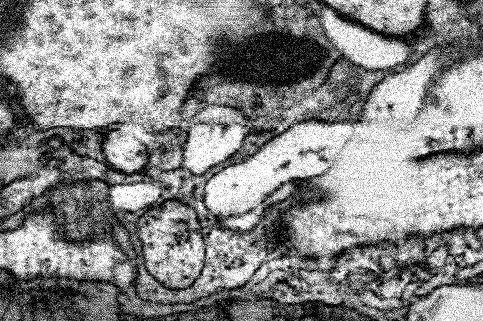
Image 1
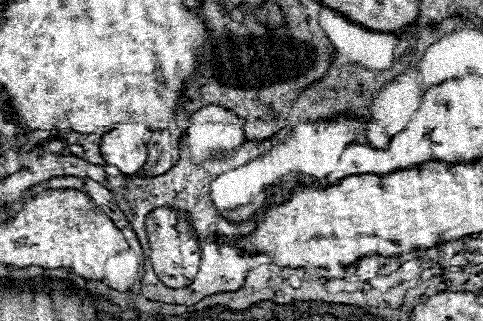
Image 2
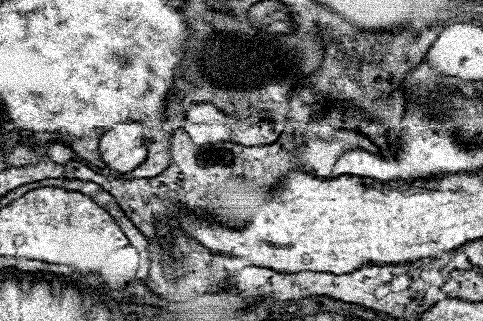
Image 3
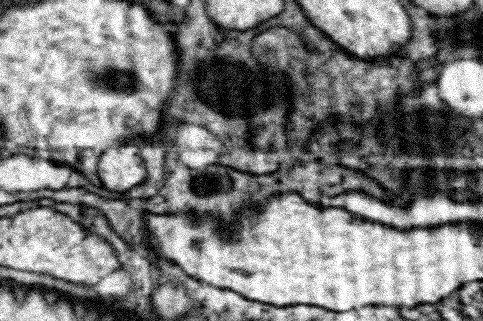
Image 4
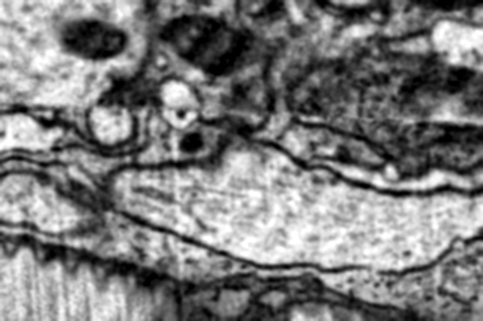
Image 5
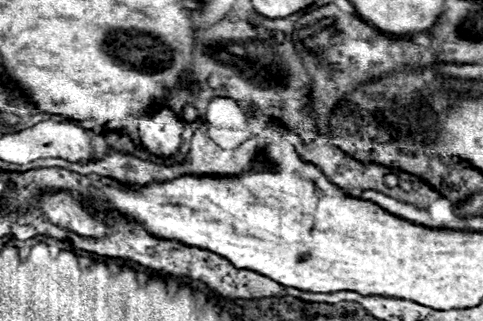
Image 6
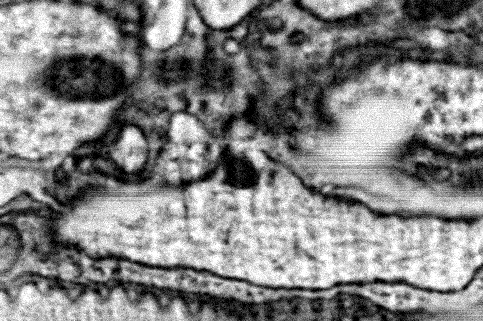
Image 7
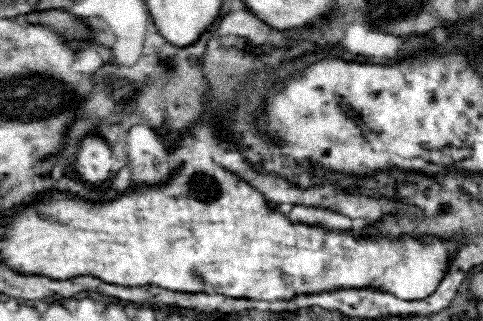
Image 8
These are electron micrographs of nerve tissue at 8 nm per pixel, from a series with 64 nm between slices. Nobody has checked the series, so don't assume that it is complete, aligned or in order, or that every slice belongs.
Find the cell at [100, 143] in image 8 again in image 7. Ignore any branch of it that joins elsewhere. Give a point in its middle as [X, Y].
[131, 154]

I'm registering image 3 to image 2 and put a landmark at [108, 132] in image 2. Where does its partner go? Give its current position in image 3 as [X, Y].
[108, 132]

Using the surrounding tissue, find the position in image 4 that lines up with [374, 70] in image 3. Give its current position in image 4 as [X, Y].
[378, 105]

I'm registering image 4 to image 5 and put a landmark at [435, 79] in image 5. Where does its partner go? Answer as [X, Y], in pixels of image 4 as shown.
[445, 121]

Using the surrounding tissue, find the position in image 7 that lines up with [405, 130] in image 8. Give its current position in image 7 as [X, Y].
[441, 121]

